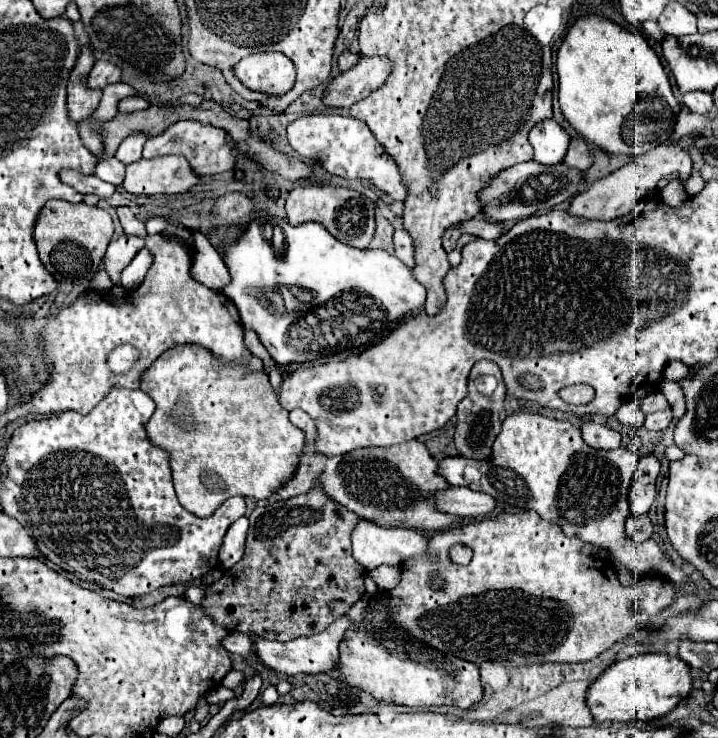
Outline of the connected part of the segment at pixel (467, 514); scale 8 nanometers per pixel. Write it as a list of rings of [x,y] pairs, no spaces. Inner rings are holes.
[[[448,487],[446,491],[436,491],[432,501],[438,511],[464,519],[486,517],[496,507],[496,499],[468,487]]]

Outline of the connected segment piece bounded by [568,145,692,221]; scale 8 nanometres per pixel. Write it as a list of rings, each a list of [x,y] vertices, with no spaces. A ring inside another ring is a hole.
[[[676,145],[656,147],[654,151],[650,151],[642,157],[634,157],[632,163],[624,165],[616,173],[594,181],[590,185],[590,189],[578,193],[572,199],[568,213],[572,217],[584,217],[584,219],[594,219],[594,221],[612,221],[612,219],[624,217],[634,209],[634,205],[640,197],[644,197],[648,191],[652,191],[656,187],[656,183],[662,177],[668,177],[668,173],[678,173],[679,179],[685,184],[690,177],[690,171],[692,171],[692,159],[688,157],[688,153],[684,149],[680,149]]]

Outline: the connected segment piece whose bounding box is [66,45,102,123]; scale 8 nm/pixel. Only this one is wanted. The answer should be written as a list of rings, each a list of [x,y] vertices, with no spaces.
[[[86,45],[86,47],[82,47],[82,53],[80,53],[80,57],[70,73],[70,79],[68,79],[66,109],[68,109],[68,117],[74,123],[88,119],[98,109],[98,103],[102,97],[100,89],[88,89],[84,85],[84,77],[88,77],[92,65],[94,65],[92,49]]]

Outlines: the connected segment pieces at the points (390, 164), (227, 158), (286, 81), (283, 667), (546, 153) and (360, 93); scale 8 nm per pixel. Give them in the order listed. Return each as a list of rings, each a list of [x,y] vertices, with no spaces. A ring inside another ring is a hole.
[[[306,115],[288,125],[288,141],[296,153],[306,159],[318,161],[320,165],[324,165],[322,169],[332,175],[344,179],[366,179],[378,191],[390,195],[396,201],[404,201],[408,195],[396,161],[384,151],[384,147],[364,121],[344,115]]]
[[[178,121],[176,125],[168,127],[164,131],[164,135],[148,139],[148,143],[144,143],[144,151],[142,151],[144,159],[154,159],[154,157],[162,157],[162,155],[182,155],[182,157],[186,157],[192,171],[198,173],[200,177],[224,173],[224,171],[234,167],[234,157],[232,157],[230,145],[226,141],[226,133],[222,129],[216,129],[216,127],[210,127],[210,125],[200,125],[200,123],[194,123],[194,121]]]
[[[256,53],[234,67],[236,77],[252,91],[284,95],[294,87],[296,69],[282,53]]]
[[[344,615],[340,619],[336,619],[328,629],[324,629],[320,635],[312,635],[312,637],[300,637],[300,639],[292,639],[286,643],[280,641],[270,641],[270,639],[258,639],[256,641],[256,655],[262,659],[262,663],[274,671],[286,673],[286,675],[306,675],[306,673],[326,673],[330,669],[336,667],[338,661],[338,645],[342,641],[344,631],[348,629],[350,619]]]
[[[554,117],[536,123],[528,137],[536,151],[534,159],[540,161],[542,165],[556,165],[564,159],[570,137]]]
[[[384,57],[362,59],[352,71],[338,73],[324,91],[326,107],[350,107],[372,91],[376,91],[388,77],[392,63]]]

